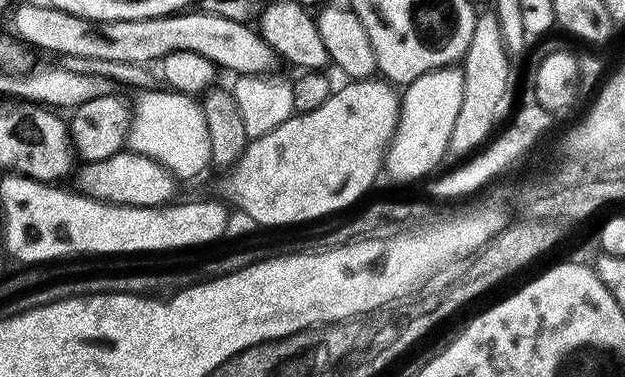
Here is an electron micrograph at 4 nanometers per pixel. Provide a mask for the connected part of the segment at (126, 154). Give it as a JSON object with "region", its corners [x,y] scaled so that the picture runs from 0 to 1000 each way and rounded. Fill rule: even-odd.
{"region":[[[192,401],[163,427],[131,435],[122,451],[122,469],[122,499],[142,523],[150,523],[155,533],[176,533],[186,544],[214,544],[216,549],[272,541],[278,531],[277,509],[285,491],[277,462],[248,422],[211,401]]]}

